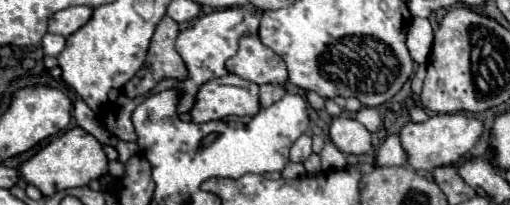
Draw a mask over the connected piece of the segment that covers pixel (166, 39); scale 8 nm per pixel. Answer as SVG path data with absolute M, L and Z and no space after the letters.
M164 16L160 20L152 36L150 50L148 50L148 56L140 74L136 74L122 88L122 92L128 98L138 98L138 96L148 94L162 78L186 80L186 74L188 74L186 66L174 48L178 32L180 32L180 26L170 16Z

